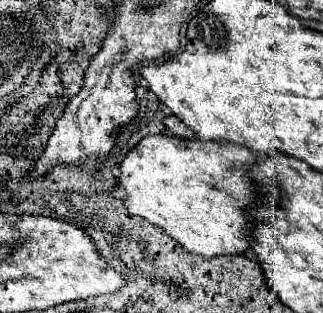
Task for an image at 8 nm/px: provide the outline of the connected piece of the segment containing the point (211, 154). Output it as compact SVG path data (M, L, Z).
M165 133L147 135L121 161L119 187L125 193L129 213L161 227L187 251L203 257L245 253L249 249L243 233L247 225L245 207L257 199L243 169L249 163L255 163L255 153L229 141L191 141Z

